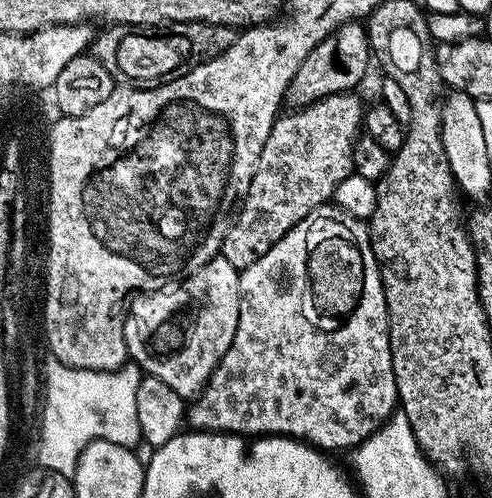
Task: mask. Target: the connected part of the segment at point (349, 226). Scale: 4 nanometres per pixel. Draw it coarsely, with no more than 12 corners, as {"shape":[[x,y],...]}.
{"shape":[[363,220],[238,276],[195,431],[353,449],[399,406]]}

